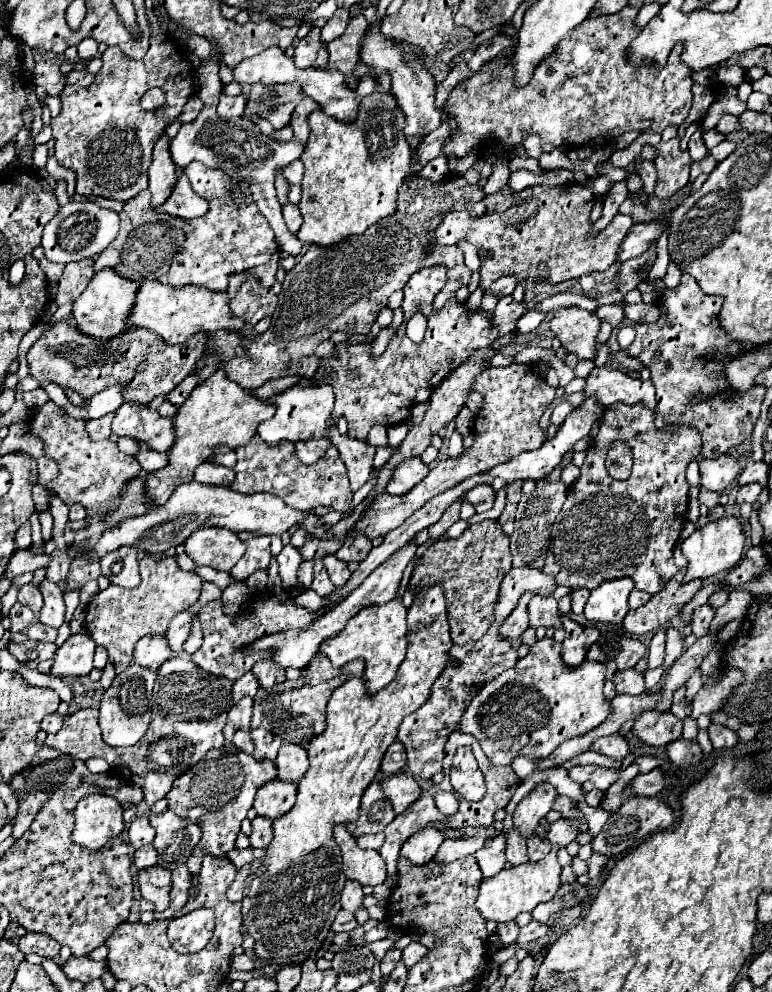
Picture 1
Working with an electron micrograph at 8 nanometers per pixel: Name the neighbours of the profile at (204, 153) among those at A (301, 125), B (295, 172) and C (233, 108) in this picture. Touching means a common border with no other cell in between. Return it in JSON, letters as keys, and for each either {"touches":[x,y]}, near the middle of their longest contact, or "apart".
{"A":{"touches":[298,141]},"B":{"touches":[289,163]},"C":{"touches":[222,116]}}

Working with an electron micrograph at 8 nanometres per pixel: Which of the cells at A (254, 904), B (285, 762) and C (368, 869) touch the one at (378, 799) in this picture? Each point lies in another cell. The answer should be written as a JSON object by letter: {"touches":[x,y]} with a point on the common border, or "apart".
{"A":{"touches":[360,802]},"B":"apart","C":{"touches":[350,832]}}

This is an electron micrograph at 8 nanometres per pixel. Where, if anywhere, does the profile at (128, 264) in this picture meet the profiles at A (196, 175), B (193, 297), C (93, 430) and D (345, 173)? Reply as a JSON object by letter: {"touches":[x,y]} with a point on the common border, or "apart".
{"A":{"touches":[176,252]},"B":{"touches":[150,279]},"C":"apart","D":"apart"}

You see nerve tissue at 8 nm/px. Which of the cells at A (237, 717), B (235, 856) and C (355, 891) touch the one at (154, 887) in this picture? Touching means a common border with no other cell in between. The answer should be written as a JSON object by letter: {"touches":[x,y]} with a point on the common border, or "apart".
{"A":"apart","B":"apart","C":"apart"}

